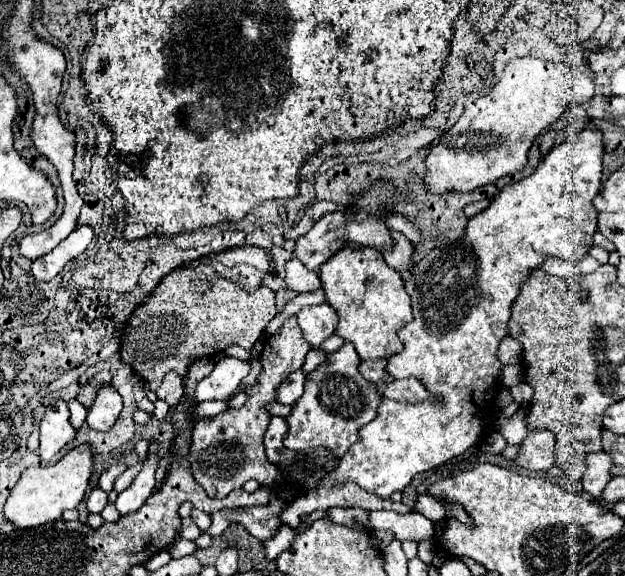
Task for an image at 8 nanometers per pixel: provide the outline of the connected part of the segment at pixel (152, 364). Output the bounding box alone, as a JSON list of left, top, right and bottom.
[120,264,276,390]

